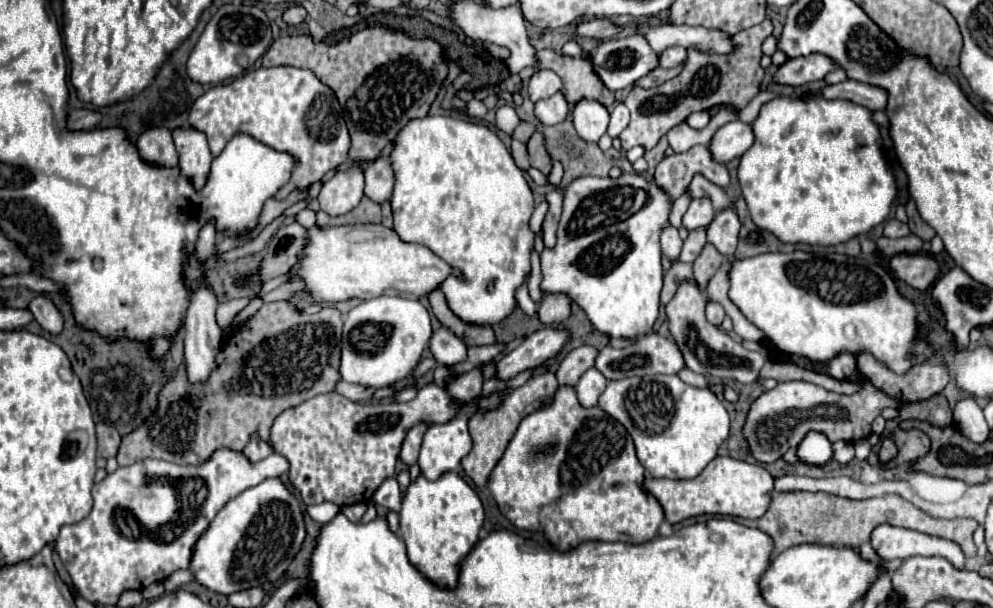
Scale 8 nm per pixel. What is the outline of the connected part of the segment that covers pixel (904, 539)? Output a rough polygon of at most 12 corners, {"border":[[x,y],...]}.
{"border":[[881,526],[871,544],[885,560],[943,556],[965,570],[957,542]]}

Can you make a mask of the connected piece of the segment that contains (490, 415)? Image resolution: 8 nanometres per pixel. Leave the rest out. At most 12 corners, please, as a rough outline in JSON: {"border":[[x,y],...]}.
{"border":[[539,370],[497,408],[469,420],[473,448],[461,460],[475,486],[487,484],[517,424],[557,388]]}

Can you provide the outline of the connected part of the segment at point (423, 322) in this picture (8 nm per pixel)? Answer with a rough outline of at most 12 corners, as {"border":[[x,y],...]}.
{"border":[[379,296],[343,320],[339,374],[411,376],[431,336],[419,300]]}

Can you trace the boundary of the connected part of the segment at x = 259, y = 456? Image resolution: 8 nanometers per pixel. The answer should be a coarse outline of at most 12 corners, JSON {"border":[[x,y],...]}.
{"border":[[255,432],[243,452],[249,460],[263,460],[273,448]]}

